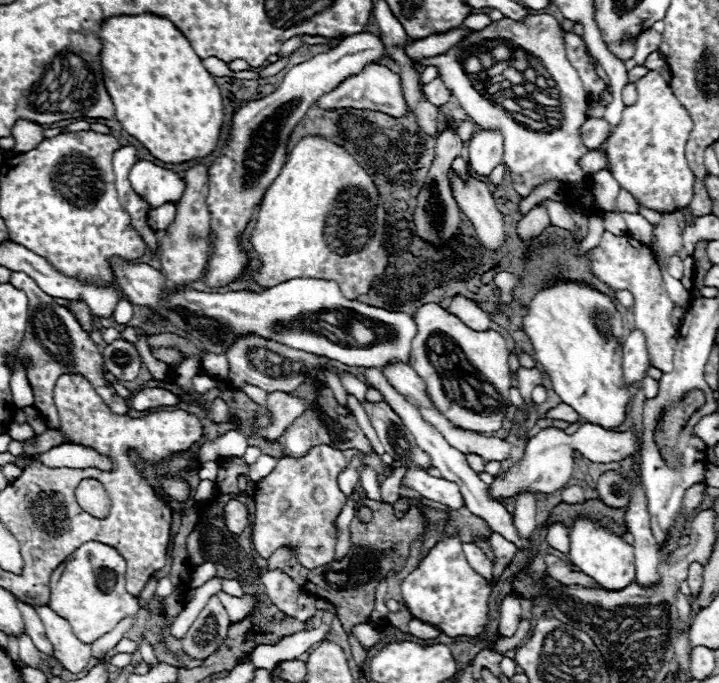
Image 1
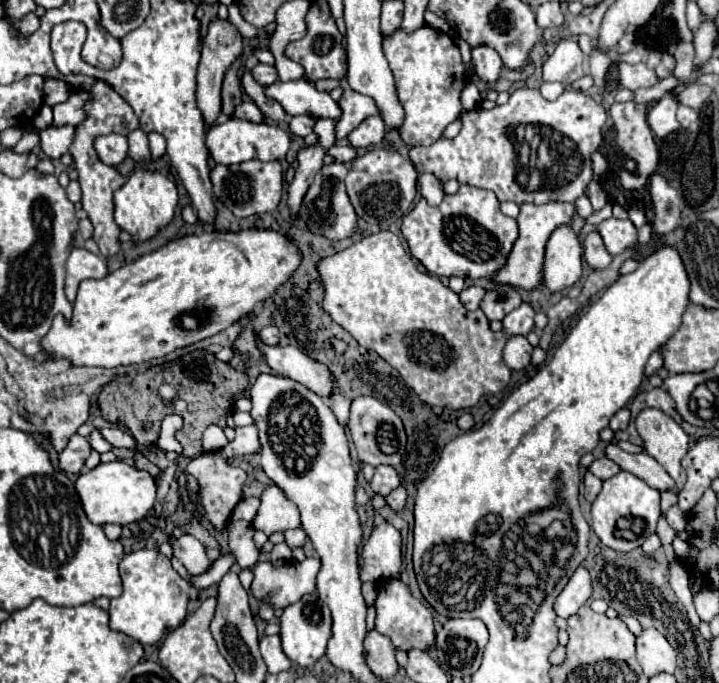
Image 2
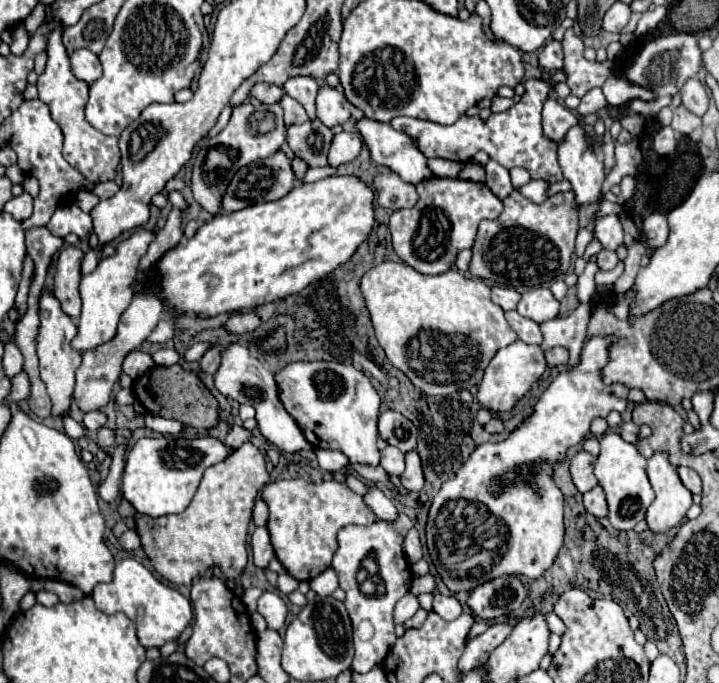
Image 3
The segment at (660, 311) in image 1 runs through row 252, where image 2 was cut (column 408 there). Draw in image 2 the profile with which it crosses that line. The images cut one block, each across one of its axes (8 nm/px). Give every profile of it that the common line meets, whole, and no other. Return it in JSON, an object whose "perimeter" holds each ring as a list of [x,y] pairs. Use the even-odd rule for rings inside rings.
{"perimeter":[[[396,578],[392,580],[384,580],[380,584],[380,592],[376,598],[376,630],[384,636],[388,636],[392,640],[392,644],[396,646],[396,650],[426,650],[434,644],[434,622],[432,622],[432,612],[420,602],[416,600],[408,586]]]}

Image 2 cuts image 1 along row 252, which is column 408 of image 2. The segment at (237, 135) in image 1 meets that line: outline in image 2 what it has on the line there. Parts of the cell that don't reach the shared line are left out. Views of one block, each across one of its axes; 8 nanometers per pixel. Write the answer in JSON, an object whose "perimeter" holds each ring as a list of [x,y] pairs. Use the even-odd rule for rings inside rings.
{"perimeter":[[[460,186],[452,196],[444,196],[440,206],[428,206],[422,198],[402,220],[402,236],[408,242],[410,254],[432,274],[436,276],[460,276],[460,278],[486,278],[494,276],[504,268],[508,254],[518,238],[518,224],[514,218],[508,218],[500,212],[500,202],[494,192],[474,186]]]}

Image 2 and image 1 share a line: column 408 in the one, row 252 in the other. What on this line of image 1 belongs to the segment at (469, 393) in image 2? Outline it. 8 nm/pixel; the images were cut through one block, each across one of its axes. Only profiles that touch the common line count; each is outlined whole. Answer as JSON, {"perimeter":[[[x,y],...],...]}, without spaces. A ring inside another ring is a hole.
{"perimeter":[[[306,136],[292,148],[286,164],[280,170],[280,176],[268,186],[258,208],[250,242],[260,266],[252,268],[250,276],[262,288],[272,288],[296,276],[332,280],[340,284],[344,296],[358,300],[358,296],[366,294],[372,282],[388,268],[388,252],[384,248],[386,216],[384,200],[378,194],[372,176],[354,160],[354,156],[322,136]]]}

